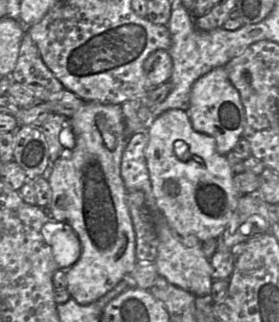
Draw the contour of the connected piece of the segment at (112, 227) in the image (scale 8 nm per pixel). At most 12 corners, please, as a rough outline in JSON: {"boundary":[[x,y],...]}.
{"boundary":[[85,102],[44,176],[88,305],[137,263],[121,105]]}

